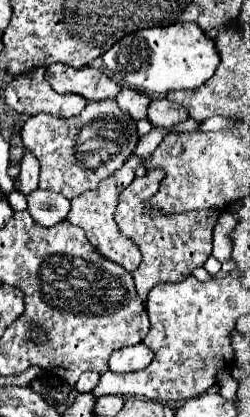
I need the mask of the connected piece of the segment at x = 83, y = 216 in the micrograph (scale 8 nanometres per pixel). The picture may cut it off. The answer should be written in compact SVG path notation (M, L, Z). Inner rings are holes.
M131 154L129 160L117 172L113 172L113 176L101 180L101 184L93 192L85 192L85 196L77 196L77 200L71 200L71 212L67 216L67 222L71 222L71 224L75 224L75 226L79 226L79 228L85 230L89 242L93 244L93 248L101 256L105 256L107 260L111 260L115 264L121 264L127 272L133 272L141 264L141 252L139 252L139 248L133 242L129 242L125 236L119 234L117 224L113 220L113 212L117 208L117 196L119 196L119 192L125 186L131 184L131 180L133 180L135 170L137 170L139 164L141 164L141 160Z

